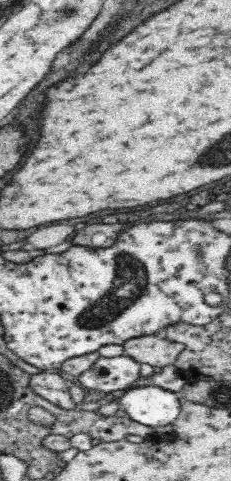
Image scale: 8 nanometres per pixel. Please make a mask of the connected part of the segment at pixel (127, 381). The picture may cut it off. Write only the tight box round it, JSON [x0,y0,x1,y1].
[77,354,141,396]

